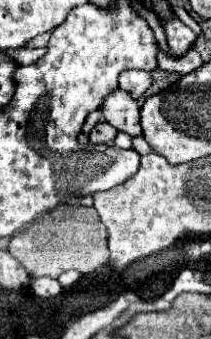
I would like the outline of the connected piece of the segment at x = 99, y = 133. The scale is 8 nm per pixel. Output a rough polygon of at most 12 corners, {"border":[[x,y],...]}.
{"border":[[99,122],[89,134],[91,144],[113,144],[117,130]]}

